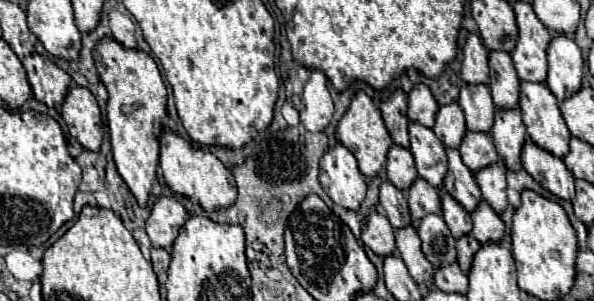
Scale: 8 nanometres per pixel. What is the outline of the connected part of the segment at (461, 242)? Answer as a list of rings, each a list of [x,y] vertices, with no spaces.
[[[465,234],[465,236],[459,236],[457,238],[457,262],[461,266],[461,270],[467,274],[469,268],[471,268],[471,260],[477,252],[481,244],[473,238],[473,234]]]

